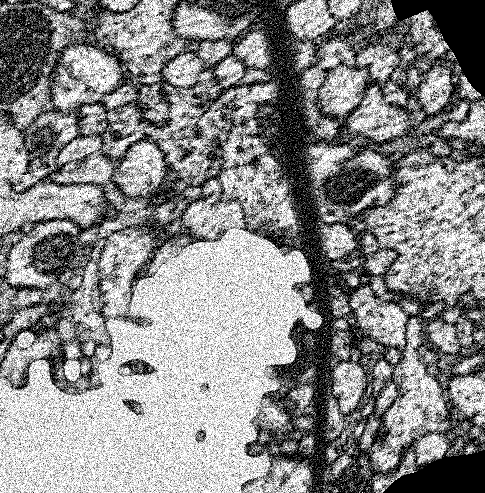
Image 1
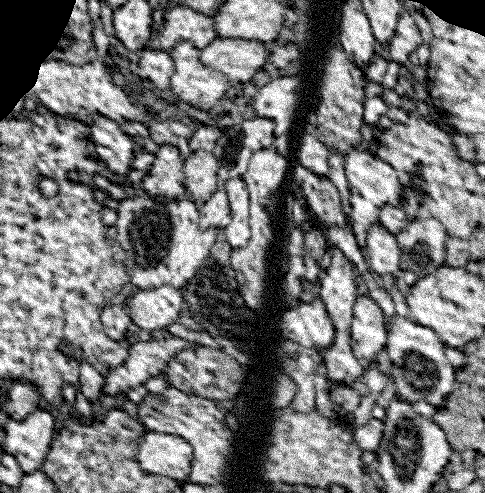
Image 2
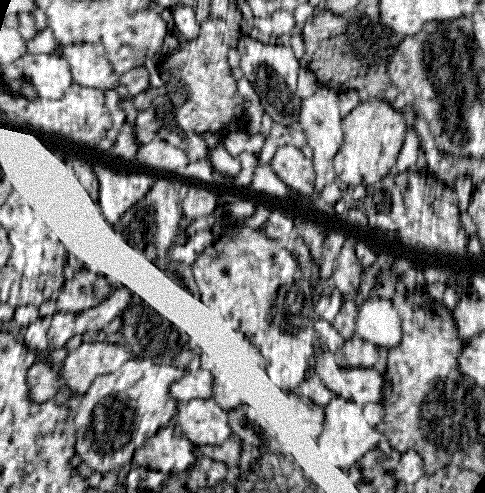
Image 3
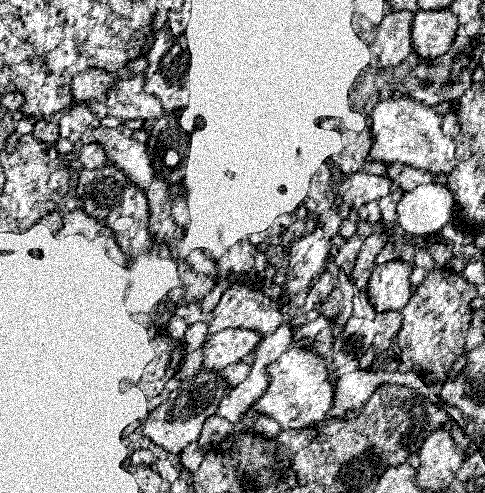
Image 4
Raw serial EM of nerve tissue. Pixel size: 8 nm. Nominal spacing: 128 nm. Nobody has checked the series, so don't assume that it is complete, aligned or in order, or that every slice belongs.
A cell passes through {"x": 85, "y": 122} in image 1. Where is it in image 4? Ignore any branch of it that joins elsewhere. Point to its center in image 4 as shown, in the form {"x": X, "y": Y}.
{"x": 386, "y": 327}

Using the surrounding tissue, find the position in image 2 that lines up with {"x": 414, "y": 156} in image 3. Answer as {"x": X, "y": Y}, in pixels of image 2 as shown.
{"x": 479, "y": 267}

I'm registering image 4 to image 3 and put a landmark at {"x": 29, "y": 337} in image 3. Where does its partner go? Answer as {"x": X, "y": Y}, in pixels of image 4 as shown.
{"x": 57, "y": 115}

